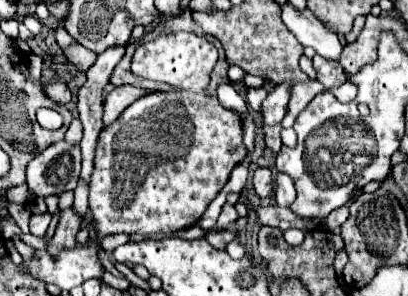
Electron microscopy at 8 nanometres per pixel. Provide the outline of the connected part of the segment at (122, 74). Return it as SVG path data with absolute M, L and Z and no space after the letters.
M128 43L128 45L126 45L126 55L124 55L122 61L116 65L110 81L112 81L116 87L120 87L120 85L134 85L134 87L152 89L152 81L146 81L146 79L134 75L134 73L130 71L130 59L132 59L136 47L138 47L138 43Z

